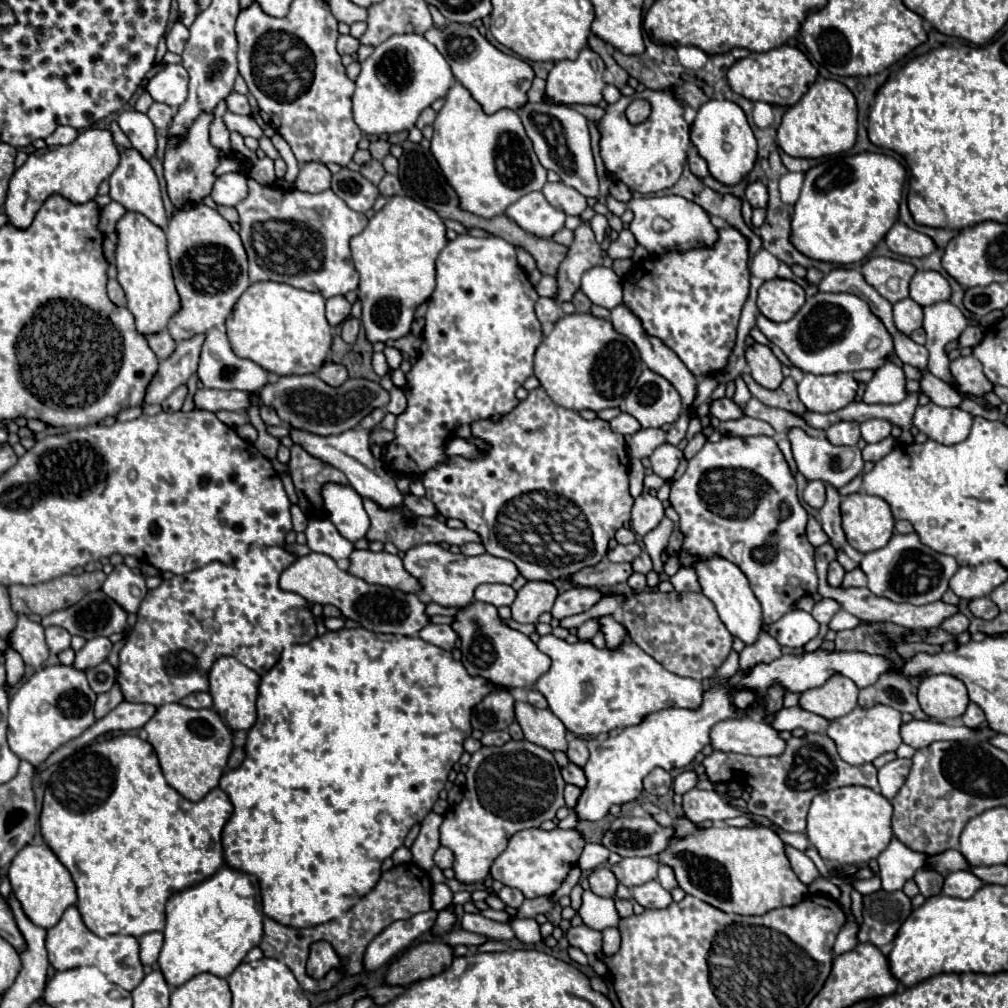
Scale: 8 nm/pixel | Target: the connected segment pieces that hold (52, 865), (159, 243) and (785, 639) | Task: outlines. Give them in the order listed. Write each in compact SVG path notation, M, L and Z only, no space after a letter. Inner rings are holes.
M47 844L41 846L25 846L11 862L7 878L11 882L15 898L21 902L21 908L25 916L41 928L51 928L59 922L65 908L73 906L77 902L75 882L69 874L69 870L59 862L59 858L53 854L53 850Z
M125 212L125 216L117 222L117 280L127 294L127 308L135 316L135 326L141 336L159 334L167 328L167 322L181 308L181 298L173 284L171 264L167 256L167 240L165 232L149 222L143 214Z
M799 608L787 612L783 618L773 622L767 630L781 646L791 646L791 648L801 648L807 644L811 638L817 636L819 632L819 622L809 614Z

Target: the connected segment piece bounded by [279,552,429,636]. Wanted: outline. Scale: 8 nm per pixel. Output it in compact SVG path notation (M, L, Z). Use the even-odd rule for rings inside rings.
M311 552L307 556L297 558L289 568L281 572L279 588L287 592L295 592L311 604L323 604L323 606L333 604L343 612L345 618L357 620L363 628L377 634L415 636L423 626L429 624L429 616L425 614L425 604L417 594L405 594L401 590L367 584L365 580L341 570L337 562L327 554ZM383 606L385 606L385 612L383 612Z

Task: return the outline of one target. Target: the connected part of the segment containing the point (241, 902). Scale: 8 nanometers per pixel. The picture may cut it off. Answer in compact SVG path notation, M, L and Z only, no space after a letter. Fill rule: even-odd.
M221 866L211 878L173 894L167 900L167 926L163 936L165 942L157 962L169 986L181 986L201 972L227 978L263 938L257 880L229 866Z

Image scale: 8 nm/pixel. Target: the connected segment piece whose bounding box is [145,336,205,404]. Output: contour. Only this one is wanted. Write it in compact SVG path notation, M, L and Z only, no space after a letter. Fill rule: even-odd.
M193 336L189 340L181 340L173 356L161 360L159 370L147 388L145 396L147 404L161 404L175 388L185 384L197 372L203 340L205 336Z

